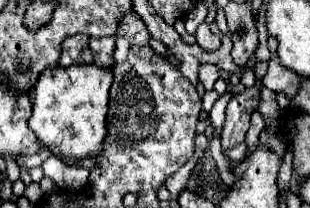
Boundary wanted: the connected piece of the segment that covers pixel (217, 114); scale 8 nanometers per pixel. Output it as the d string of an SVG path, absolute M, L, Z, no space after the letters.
M228 96L228 98L220 98L220 100L214 104L212 112L210 112L210 120L212 120L214 128L218 128L218 132L220 132L222 126L224 126L224 110L226 110L228 100L230 100L230 96Z

